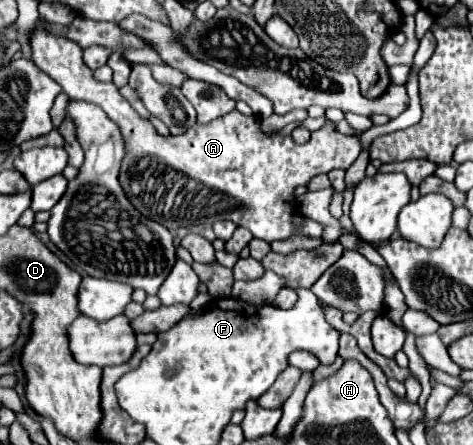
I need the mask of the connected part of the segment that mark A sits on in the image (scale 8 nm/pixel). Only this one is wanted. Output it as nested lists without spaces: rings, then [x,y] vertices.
[[[44,17],[36,21],[30,47],[32,61],[54,77],[62,93],[70,99],[84,99],[102,107],[120,127],[126,141],[126,157],[122,159],[118,181],[130,203],[144,217],[166,225],[168,231],[230,219],[268,243],[286,239],[294,231],[294,189],[332,169],[348,169],[360,153],[358,137],[338,133],[332,121],[326,121],[322,129],[314,131],[308,143],[296,145],[290,135],[282,137],[260,131],[256,117],[246,117],[238,111],[230,111],[206,125],[196,123],[186,133],[162,137],[150,121],[142,119],[130,107],[114,83],[100,83],[92,77],[92,71],[82,61],[82,49],[74,41],[62,35],[50,35]]]

